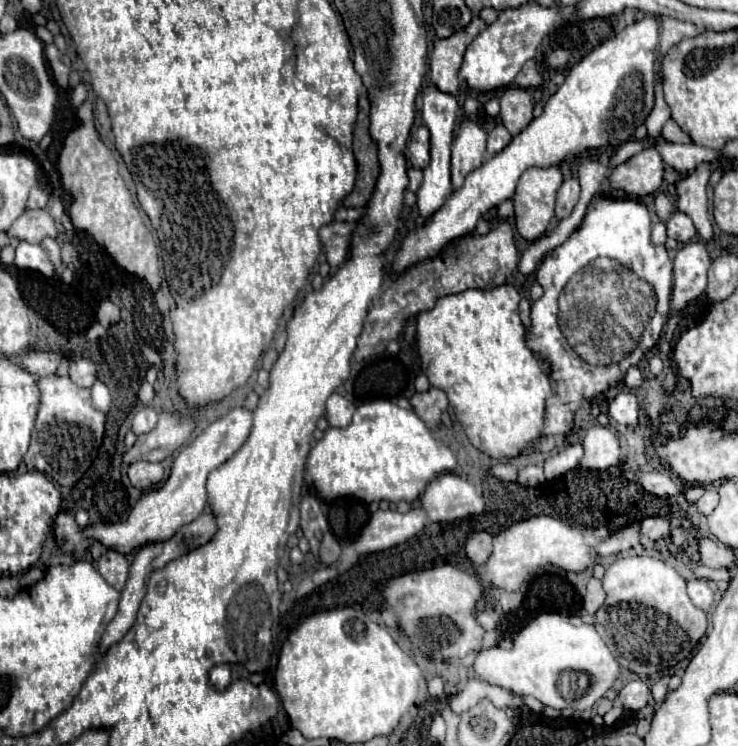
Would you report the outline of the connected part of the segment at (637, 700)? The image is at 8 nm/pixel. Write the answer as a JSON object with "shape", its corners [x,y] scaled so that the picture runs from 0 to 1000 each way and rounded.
{"shape":[[[856,912],[840,925],[840,938],[843,938],[846,949],[851,949],[856,954],[873,949],[881,941],[881,936],[883,936],[881,922],[870,912]]]}

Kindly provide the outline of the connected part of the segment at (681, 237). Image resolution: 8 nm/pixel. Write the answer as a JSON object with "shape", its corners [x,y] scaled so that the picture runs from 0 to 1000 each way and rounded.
{"shape":[[[921,282],[911,284],[911,290],[902,298],[902,306],[905,306],[905,319],[919,322],[921,327],[938,324],[943,319],[943,308],[940,308],[938,295],[927,284],[921,284]]]}

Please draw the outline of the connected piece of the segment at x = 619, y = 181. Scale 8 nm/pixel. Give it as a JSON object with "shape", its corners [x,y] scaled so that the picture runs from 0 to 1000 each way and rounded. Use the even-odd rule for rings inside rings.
{"shape":[[[878,198],[851,217],[837,223],[827,236],[827,249],[837,257],[848,257],[854,265],[870,265],[886,260],[897,247],[900,217],[886,198]]]}

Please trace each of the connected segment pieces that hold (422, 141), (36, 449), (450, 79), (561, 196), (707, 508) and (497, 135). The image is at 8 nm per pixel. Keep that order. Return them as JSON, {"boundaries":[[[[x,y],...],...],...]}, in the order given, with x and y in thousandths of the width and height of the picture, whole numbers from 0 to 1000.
{"boundaries":[[[[569,169],[557,180],[547,209],[554,221],[575,227],[583,217],[583,180],[577,169]]],[[[57,504],[51,507],[54,550],[49,566],[57,568],[60,592],[46,584],[33,619],[38,630],[54,630],[70,638],[81,651],[100,651],[114,633],[125,625],[136,592],[141,587],[144,555],[125,544],[122,523],[103,517],[95,504]]],[[[645,19],[640,29],[610,51],[591,54],[583,75],[583,107],[593,121],[618,126],[621,123],[621,91],[626,86],[626,72],[648,43],[659,38],[659,29]]],[[[778,236],[767,239],[756,255],[756,263],[753,263],[753,290],[767,292],[775,284],[775,279],[780,276],[783,263],[786,263],[783,239],[778,239]]],[[[962,649],[962,651],[957,651],[957,660],[951,662],[951,668],[946,670],[946,689],[951,689],[951,692],[959,692],[967,681],[970,681],[970,676],[973,676],[973,649]]],[[[672,166],[669,174],[661,180],[661,209],[669,209],[672,204],[678,204],[688,190],[694,188],[694,180],[683,172],[683,166]]]]}

